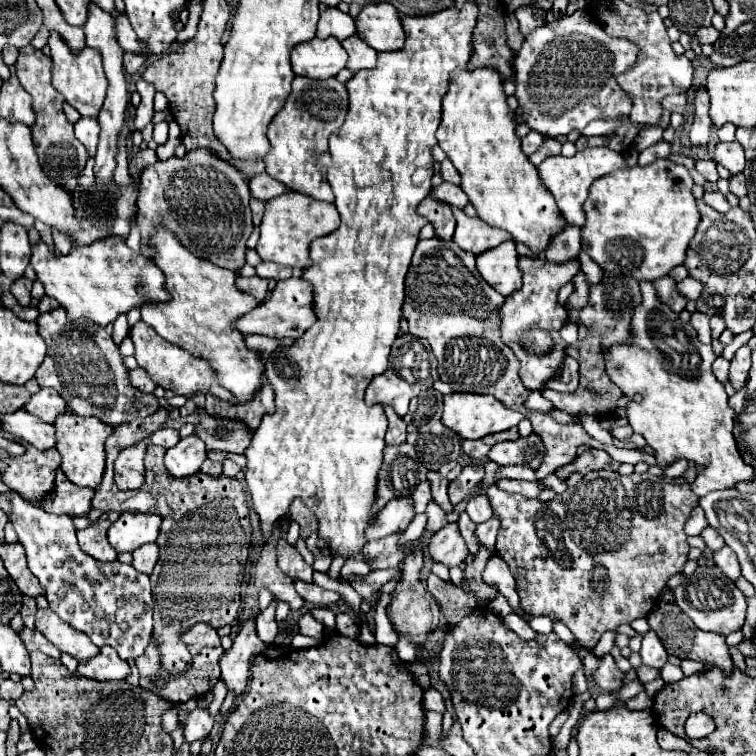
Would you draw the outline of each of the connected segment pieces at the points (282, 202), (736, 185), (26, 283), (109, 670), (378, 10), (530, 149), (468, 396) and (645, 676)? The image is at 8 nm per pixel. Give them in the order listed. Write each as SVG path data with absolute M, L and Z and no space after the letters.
M285 191L267 203L265 217L261 221L261 239L255 249L263 261L275 261L281 265L305 269L309 265L309 243L317 237L333 233L337 227L339 213L333 203L317 201L297 191Z
M733 175L731 177L731 193L735 193L737 197L745 197L747 195L747 183L745 183L745 175Z
M21 277L21 279L17 279L17 281L13 283L13 287L11 287L13 297L15 297L15 299L19 301L19 305L23 305L23 307L27 307L27 305L31 303L31 285L33 285L33 281Z
M103 645L95 657L87 661L79 661L77 673L97 681L111 681L111 679L125 679L131 673L131 669L129 663L123 661L115 649Z
M369 3L361 9L357 33L377 51L399 51L405 43L405 31L399 13L389 3Z
M531 131L531 133L525 135L521 141L523 141L523 153L525 153L525 155L531 155L531 153L535 153L535 151L539 149L539 145L541 145L541 141L543 141L543 135L537 133L537 131Z
M449 393L443 397L445 401L445 409L443 409L443 417L441 421L457 431L461 437L465 439L481 439L485 435L491 433L499 433L499 431L507 431L509 427L515 427L521 419L526 419L527 414L517 413L509 407L505 407L501 401L497 401L495 397L489 395L475 395L475 393Z
M641 665L641 667L637 669L637 679L639 679L643 685L647 685L649 681L653 681L653 679L657 679L657 677L659 677L659 671L653 669L653 667Z

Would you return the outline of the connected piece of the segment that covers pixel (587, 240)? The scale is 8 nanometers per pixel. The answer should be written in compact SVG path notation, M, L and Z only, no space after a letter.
M659 159L645 167L629 167L617 173L605 175L597 179L589 197L583 205L587 223L581 229L581 249L605 271L609 273L625 273L635 277L637 281L655 281L659 277L669 275L669 271L677 265L683 265L689 241L693 239L697 225L701 223L701 213L695 205L695 197L691 193L693 179L683 165L675 165L669 159Z

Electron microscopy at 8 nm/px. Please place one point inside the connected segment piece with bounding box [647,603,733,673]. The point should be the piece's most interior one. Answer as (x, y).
(682, 638)

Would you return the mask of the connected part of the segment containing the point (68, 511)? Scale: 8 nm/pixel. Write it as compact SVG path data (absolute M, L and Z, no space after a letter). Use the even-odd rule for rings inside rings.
M57 469L53 491L47 493L45 499L39 501L37 505L41 505L45 511L65 513L69 517L87 515L91 509L91 497L93 497L93 489L73 485L65 477L65 473L61 473L61 469Z

